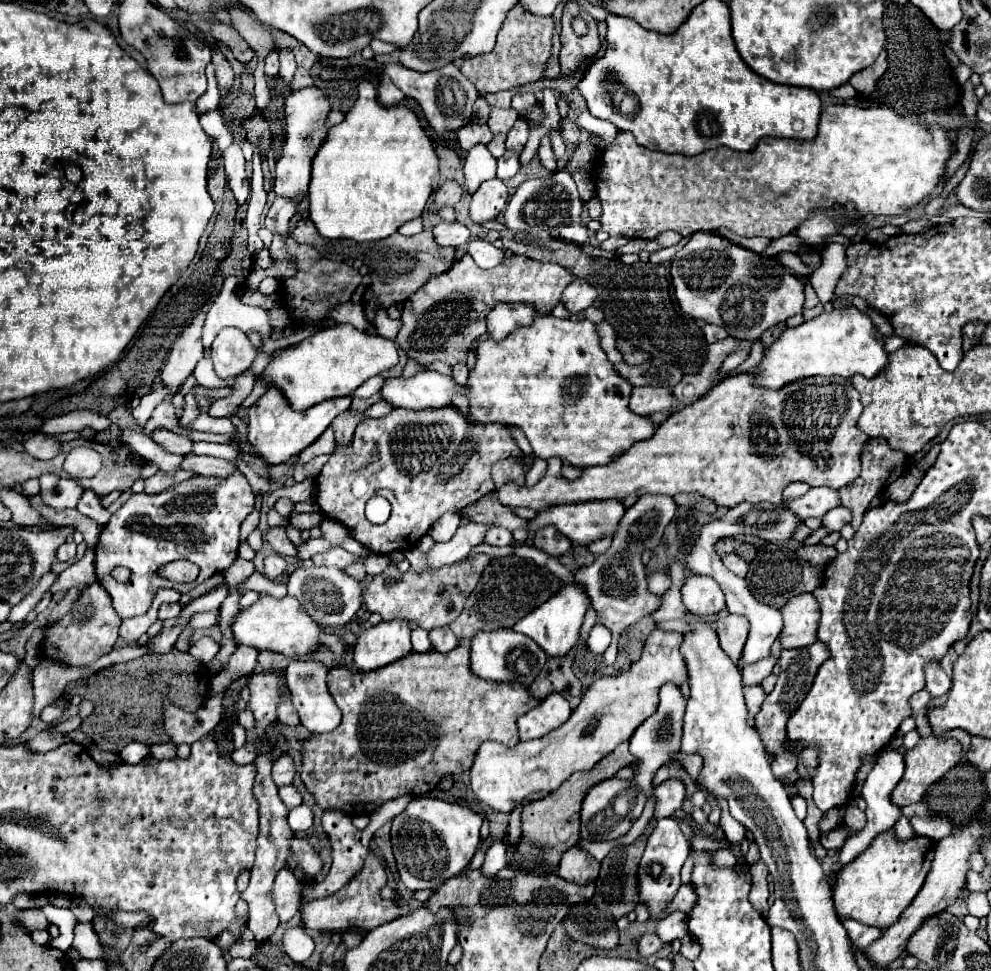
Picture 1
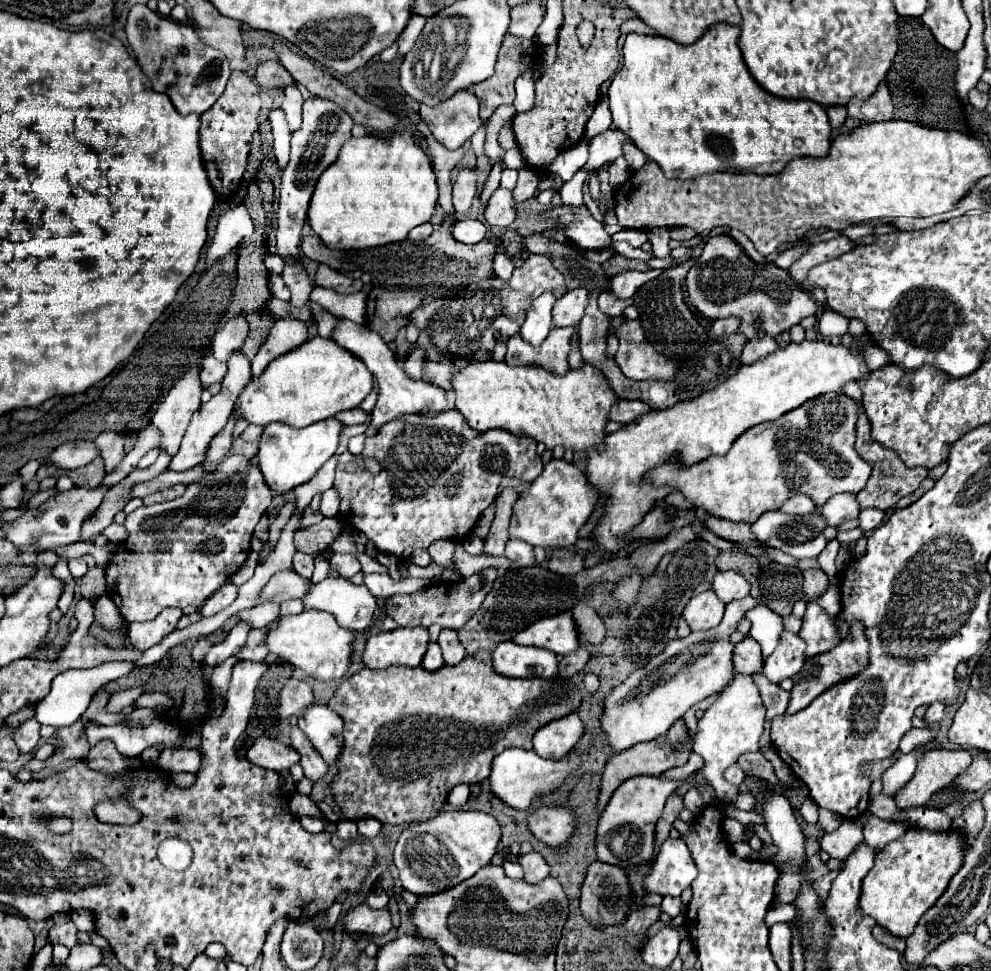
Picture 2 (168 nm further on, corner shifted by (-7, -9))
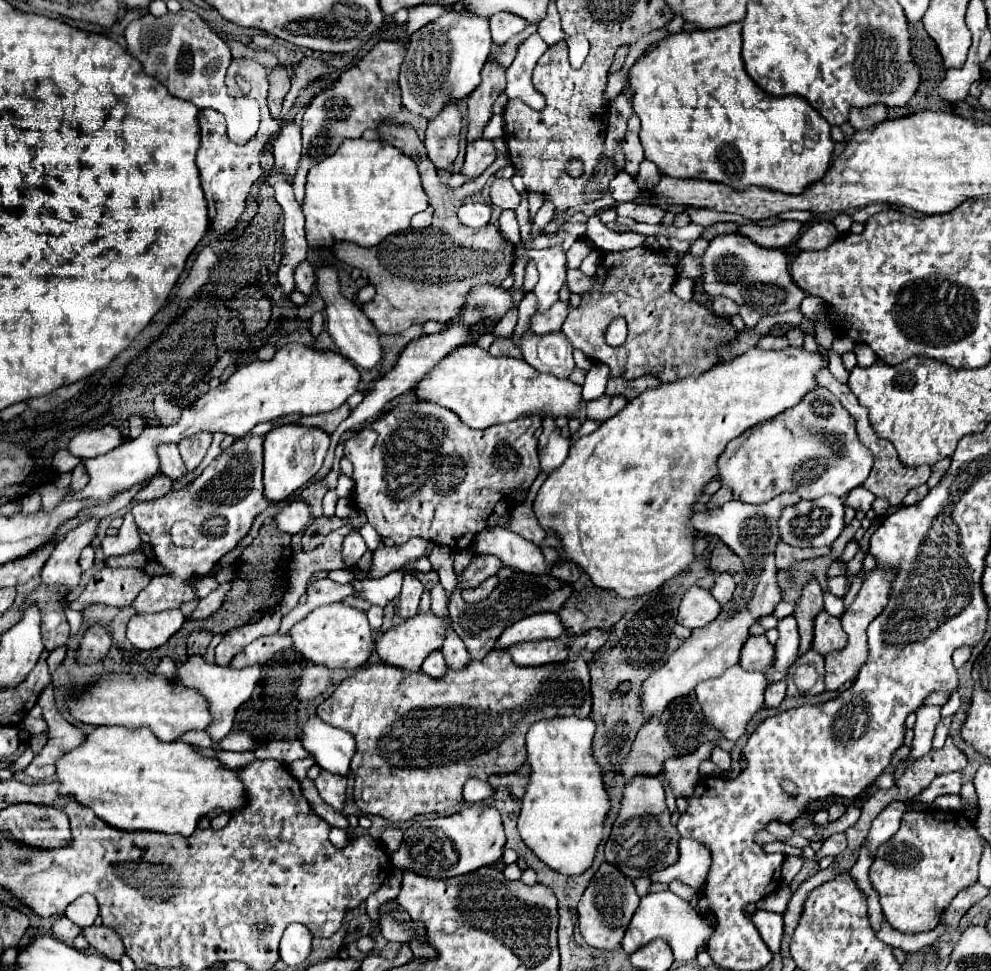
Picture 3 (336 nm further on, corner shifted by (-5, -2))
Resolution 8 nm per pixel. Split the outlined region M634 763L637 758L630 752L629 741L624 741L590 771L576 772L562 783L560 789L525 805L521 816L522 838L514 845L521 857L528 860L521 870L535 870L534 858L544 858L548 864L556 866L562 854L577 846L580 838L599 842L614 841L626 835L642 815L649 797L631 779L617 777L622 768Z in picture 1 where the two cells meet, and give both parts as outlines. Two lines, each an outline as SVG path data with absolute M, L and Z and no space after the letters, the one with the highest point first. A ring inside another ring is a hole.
M624 741L615 747L615 750L610 752L609 755L600 759L590 771L576 772L565 783L562 783L560 789L556 789L543 799L525 805L521 816L522 838L514 845L521 857L528 860L527 864L521 867L521 870L535 870L532 864L534 858L544 858L548 864L553 866L559 864L562 854L568 848L577 846L578 840L581 838L581 810L588 791L597 783L617 776L622 768L634 763L637 763L637 758L630 752L629 741Z
M614 776L597 783L588 791L582 804L580 836L588 841L614 841L630 831L634 822L642 815L648 800L647 794L631 779Z

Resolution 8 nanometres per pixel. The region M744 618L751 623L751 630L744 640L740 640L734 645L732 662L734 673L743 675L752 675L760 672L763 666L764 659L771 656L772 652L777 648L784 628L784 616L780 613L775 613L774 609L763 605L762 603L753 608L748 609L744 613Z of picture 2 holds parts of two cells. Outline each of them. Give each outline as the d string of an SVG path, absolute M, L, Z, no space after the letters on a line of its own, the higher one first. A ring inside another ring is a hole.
M760 603L748 609L744 618L751 623L748 635L759 643L763 659L768 658L777 648L783 631L786 631L783 614L775 613L774 609Z
M746 635L734 645L732 656L734 673L752 675L760 672L763 666L763 655L759 643L752 636Z

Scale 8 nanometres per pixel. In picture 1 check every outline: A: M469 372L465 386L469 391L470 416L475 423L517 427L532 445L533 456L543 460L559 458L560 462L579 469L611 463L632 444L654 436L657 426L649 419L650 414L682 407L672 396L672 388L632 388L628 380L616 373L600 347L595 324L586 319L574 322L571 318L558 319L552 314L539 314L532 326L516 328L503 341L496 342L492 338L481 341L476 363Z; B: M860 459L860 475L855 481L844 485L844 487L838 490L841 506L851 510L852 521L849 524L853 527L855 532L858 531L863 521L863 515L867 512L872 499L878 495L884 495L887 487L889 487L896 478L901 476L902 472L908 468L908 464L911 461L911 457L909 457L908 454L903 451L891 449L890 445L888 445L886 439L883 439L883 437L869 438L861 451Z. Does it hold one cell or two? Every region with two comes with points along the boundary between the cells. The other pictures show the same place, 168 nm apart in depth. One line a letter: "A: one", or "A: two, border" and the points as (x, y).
A: two, border (633, 388), (630, 391), (627, 405), (634, 412), (647, 416)
B: one

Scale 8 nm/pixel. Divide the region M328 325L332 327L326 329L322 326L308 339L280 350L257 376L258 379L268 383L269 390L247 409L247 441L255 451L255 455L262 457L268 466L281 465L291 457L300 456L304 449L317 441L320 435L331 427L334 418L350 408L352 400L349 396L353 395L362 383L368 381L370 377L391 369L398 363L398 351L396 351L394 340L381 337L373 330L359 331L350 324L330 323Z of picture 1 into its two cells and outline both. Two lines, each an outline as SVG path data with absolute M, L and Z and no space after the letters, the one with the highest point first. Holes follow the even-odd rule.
M328 324L328 329L322 326L314 335L304 339L296 345L280 350L272 357L272 361L258 375L258 379L266 381L269 388L275 388L284 395L285 400L290 403L290 407L295 411L304 411L327 399L347 398L353 395L354 391L368 381L370 377L375 377L381 372L387 371L398 363L398 351L394 345L394 340L386 339L375 334L373 330L363 332L355 329L350 324Z
M269 388L262 397L247 409L248 415L248 440L255 455L262 457L264 463L281 465L291 457L300 456L304 449L317 441L320 435L331 427L332 420L344 411L347 411L352 400L347 398L327 399L316 406L304 411L295 411L284 395L275 388Z

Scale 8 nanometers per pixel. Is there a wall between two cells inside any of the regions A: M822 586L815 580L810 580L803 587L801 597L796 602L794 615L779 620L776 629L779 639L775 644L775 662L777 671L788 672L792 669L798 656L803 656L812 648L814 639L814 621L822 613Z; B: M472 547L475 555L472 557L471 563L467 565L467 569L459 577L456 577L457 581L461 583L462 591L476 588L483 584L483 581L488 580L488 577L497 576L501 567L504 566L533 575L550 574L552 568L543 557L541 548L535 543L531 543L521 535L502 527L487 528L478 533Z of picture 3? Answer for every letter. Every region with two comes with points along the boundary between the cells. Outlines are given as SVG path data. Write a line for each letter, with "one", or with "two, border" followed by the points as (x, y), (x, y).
A: two, border (794, 615), (799, 634), (798, 655)
B: two, border (475, 554), (484, 553), (496, 556), (504, 565)

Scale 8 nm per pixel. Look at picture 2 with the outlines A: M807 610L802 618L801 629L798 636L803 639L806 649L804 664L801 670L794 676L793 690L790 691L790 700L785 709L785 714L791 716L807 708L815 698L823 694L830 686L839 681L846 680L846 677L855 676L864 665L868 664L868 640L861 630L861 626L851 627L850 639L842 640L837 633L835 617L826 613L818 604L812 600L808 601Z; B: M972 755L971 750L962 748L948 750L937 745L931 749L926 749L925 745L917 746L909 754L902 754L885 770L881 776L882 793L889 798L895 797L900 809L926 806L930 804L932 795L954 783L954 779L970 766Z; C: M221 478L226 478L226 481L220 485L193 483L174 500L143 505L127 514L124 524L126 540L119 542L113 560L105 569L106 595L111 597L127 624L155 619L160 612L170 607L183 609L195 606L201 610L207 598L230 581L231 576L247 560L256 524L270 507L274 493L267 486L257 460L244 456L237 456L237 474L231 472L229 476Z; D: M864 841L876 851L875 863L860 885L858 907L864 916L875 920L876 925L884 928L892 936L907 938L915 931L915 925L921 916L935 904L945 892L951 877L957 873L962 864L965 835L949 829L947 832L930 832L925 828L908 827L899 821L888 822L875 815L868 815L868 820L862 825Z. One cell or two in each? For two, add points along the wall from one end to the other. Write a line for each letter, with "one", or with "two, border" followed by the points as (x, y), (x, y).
A: two, border (841, 641), (827, 651), (806, 657)
B: two, border (926, 749), (917, 757), (912, 776), (895, 797)
C: one
D: two, border (908, 827), (898, 838), (889, 841), (876, 853)

